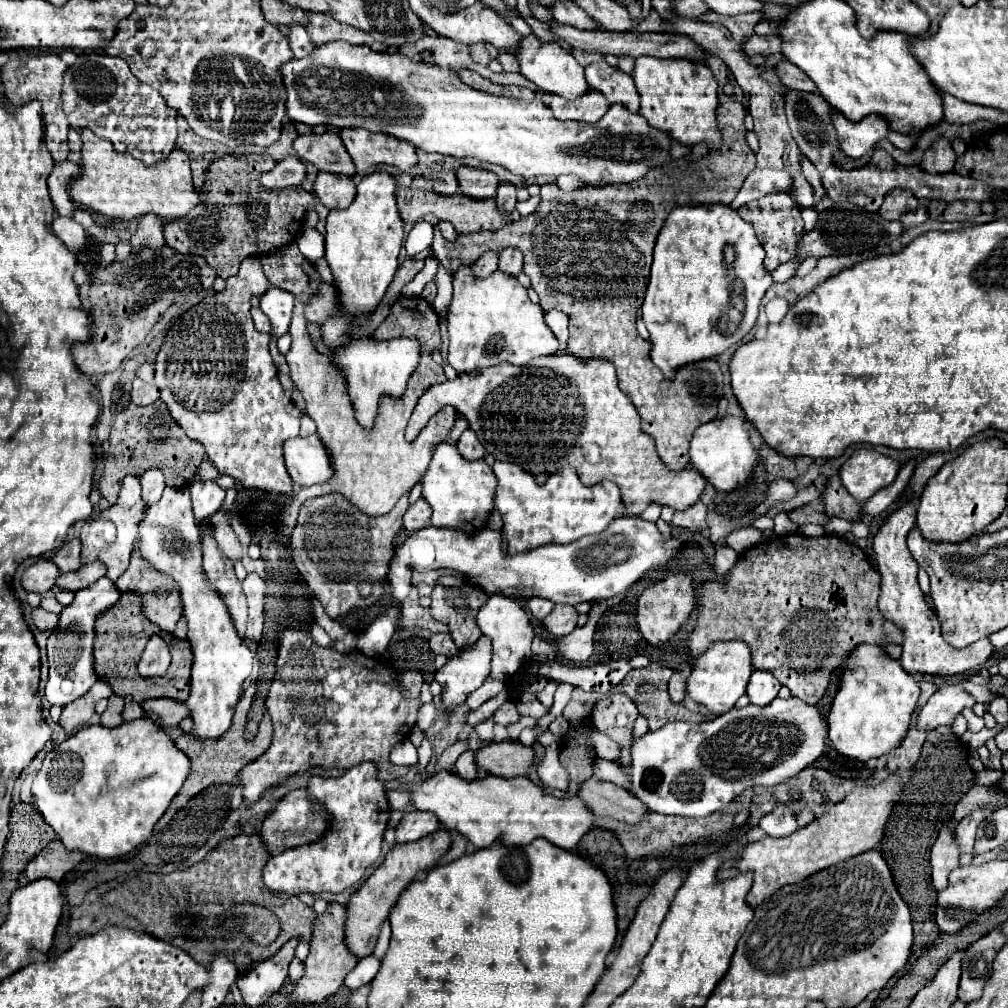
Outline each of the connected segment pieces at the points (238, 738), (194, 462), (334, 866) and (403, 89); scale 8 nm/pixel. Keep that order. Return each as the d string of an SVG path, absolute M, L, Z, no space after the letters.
M251 684L242 694L239 699L233 716L232 727L228 729L228 733L224 733L220 739L196 739L196 735L192 733L182 733L178 739L176 739L176 747L182 749L190 761L192 761L192 771L184 783L184 787L180 789L180 793L172 799L172 805L168 807L168 811L158 820L154 827L154 831L163 831L164 827L168 826L174 815L174 811L178 811L180 807L184 807L194 795L198 795L202 789L206 789L208 785L214 785L214 783L238 783L238 773L240 769L254 761L256 757L259 757L268 749L273 735L273 724L269 715L265 715L260 722L259 730L254 737L253 741L244 739L244 728L248 722L248 712L251 708L251 701L253 701L256 694L256 684Z
M160 399L146 407L130 403L126 409L122 409L112 423L108 445L108 451L100 459L102 477L98 479L98 491L102 493L102 497L108 499L110 505L116 503L120 483L126 475L140 477L148 469L160 469L166 475L168 487L188 489L198 465L204 459L204 447L184 435L184 429L178 427L176 421L172 421L168 407Z
M364 761L358 763L350 769L346 769L340 777L318 777L318 775L308 775L308 785L304 787L304 791L326 809L326 813L330 813L330 829L314 843L306 843L294 849L286 849L282 851L278 857L270 857L268 863L264 865L262 871L262 879L264 885L270 887L270 891L276 893L288 893L288 895L300 895L300 893L322 893L322 891L330 891L330 893L340 893L352 885L356 885L366 867L370 867L378 857L380 857L380 849L382 849L382 837L390 819L390 805L388 805L388 791L386 791L386 781L380 779L380 769L374 761Z
M344 41L324 43L314 47L312 55L304 59L290 59L280 67L280 77L288 93L286 113L292 121L318 125L328 123L332 127L362 127L368 131L380 131L412 143L426 153L442 153L454 157L476 157L506 167L514 175L530 177L558 177L576 175L588 185L598 183L632 183L654 167L670 161L672 139L662 131L652 129L640 113L630 113L626 107L612 105L600 123L576 123L560 121L552 115L552 109L538 99L520 101L502 95L488 95L476 91L460 81L456 71L442 69L434 63L414 61L402 53L372 51L364 45L350 45Z

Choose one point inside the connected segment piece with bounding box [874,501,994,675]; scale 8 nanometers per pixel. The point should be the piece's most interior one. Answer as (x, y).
(924, 650)

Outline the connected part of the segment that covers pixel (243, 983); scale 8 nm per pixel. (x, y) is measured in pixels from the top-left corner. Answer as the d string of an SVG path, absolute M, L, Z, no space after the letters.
M298 939L284 943L284 947L276 955L268 957L266 961L252 963L252 967L238 977L236 985L240 987L246 1005L258 1007L282 987L288 975L288 965L294 959L296 945Z

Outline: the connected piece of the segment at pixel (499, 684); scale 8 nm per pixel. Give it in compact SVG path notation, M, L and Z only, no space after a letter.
M488 677L476 691L472 691L472 695L468 695L466 705L468 705L470 709L476 709L476 707L480 707L484 701L488 701L488 699L496 697L498 693L502 693L504 689L506 689L504 681L500 681L500 679L496 679L496 677Z

